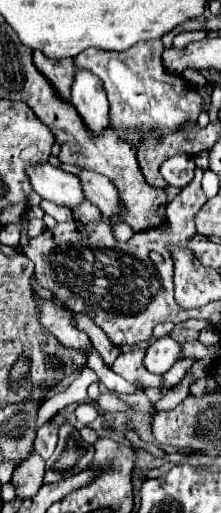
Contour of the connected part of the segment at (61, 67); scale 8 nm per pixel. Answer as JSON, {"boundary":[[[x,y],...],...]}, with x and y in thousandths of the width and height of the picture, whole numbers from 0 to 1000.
{"boundary":[[[154,97],[154,125],[244,164],[271,187],[317,191],[317,168],[335,156],[335,113],[244,117],[199,109],[181,97]]]}

